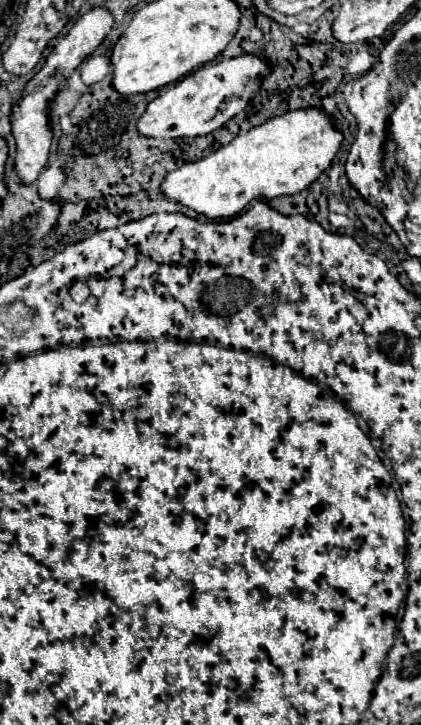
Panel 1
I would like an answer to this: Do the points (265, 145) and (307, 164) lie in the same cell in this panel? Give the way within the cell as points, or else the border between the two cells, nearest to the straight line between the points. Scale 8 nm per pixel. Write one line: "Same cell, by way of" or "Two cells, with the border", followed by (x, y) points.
Same cell, by way of (287, 155)

